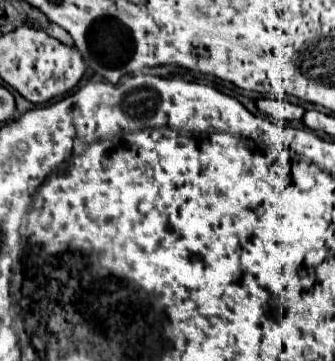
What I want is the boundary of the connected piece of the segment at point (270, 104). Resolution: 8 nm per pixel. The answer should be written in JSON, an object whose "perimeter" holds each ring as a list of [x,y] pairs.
{"perimeter":[[[257,99],[257,109],[265,115],[269,115],[275,121],[293,121],[293,119],[301,119],[305,109],[301,105],[293,105],[289,101],[279,101],[279,99]]]}

